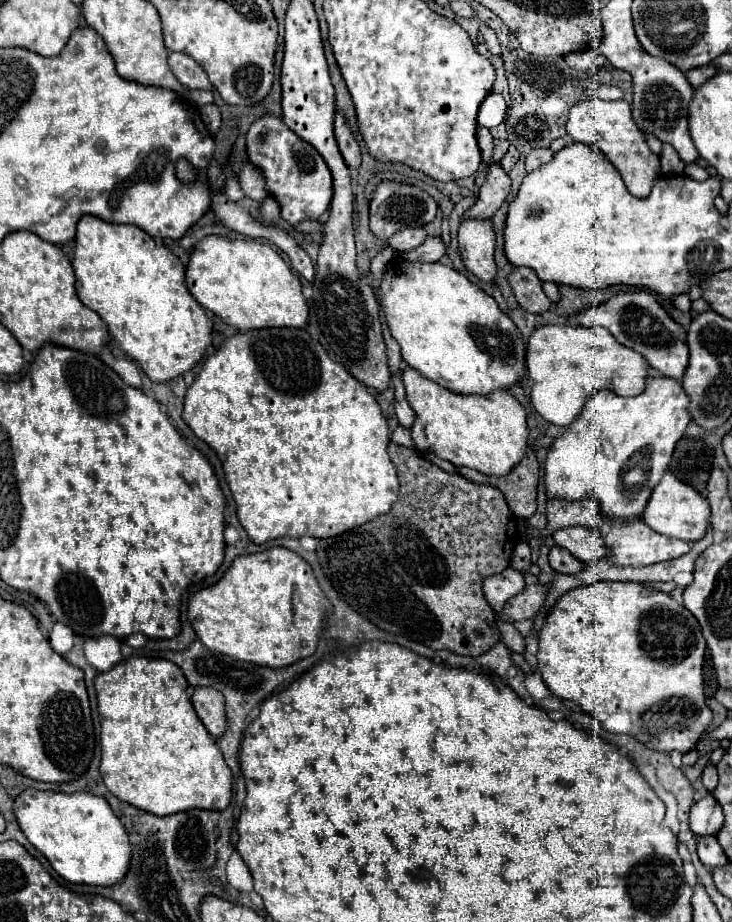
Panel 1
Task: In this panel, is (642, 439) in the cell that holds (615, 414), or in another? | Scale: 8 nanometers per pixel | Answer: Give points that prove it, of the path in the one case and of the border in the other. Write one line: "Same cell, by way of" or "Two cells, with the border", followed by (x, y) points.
Same cell, by way of (635, 434)

